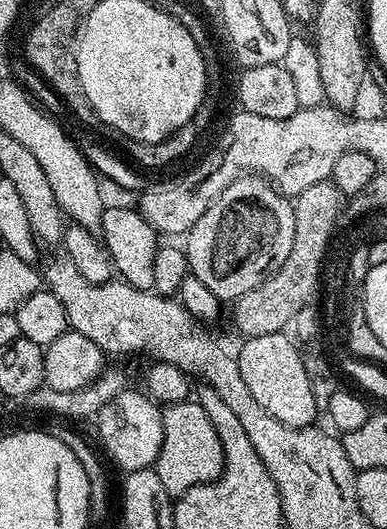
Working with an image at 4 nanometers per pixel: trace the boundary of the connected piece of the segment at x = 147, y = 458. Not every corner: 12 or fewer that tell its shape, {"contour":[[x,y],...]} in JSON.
{"contour":[[119,392],[94,417],[101,446],[124,474],[153,467],[161,405]]}

